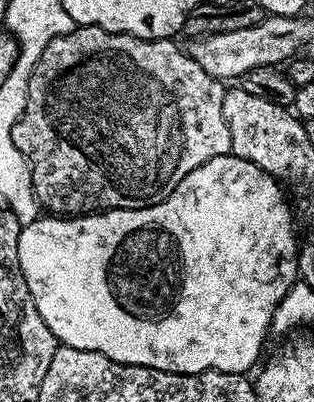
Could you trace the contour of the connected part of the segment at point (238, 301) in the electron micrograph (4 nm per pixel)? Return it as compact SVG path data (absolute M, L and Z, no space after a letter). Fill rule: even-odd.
M232 154L216 156L203 162L163 202L146 208L110 208L83 216L42 215L24 225L19 234L19 266L31 290L31 298L51 334L61 343L78 348L81 352L98 352L120 364L147 366L164 372L240 372L248 373L253 363L262 359L261 347L265 344L265 335L270 335L273 327L273 315L283 302L287 290L298 283L297 246L298 233L295 231L295 216L284 187L267 174L255 162L247 162Z

